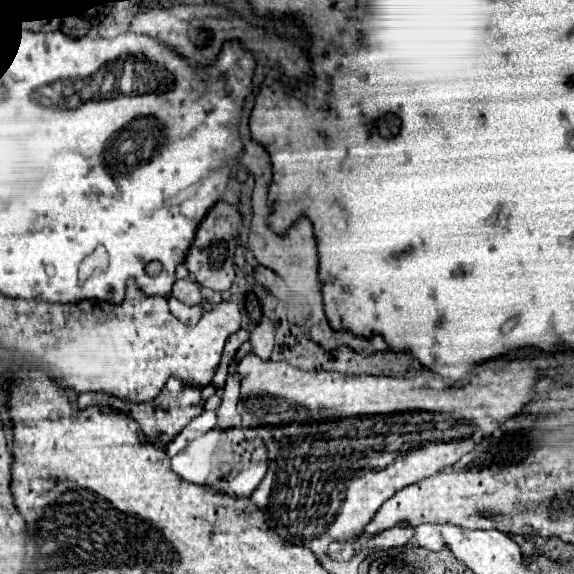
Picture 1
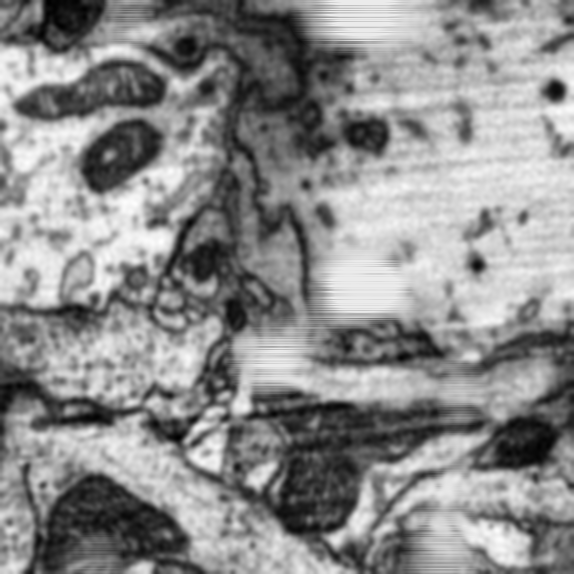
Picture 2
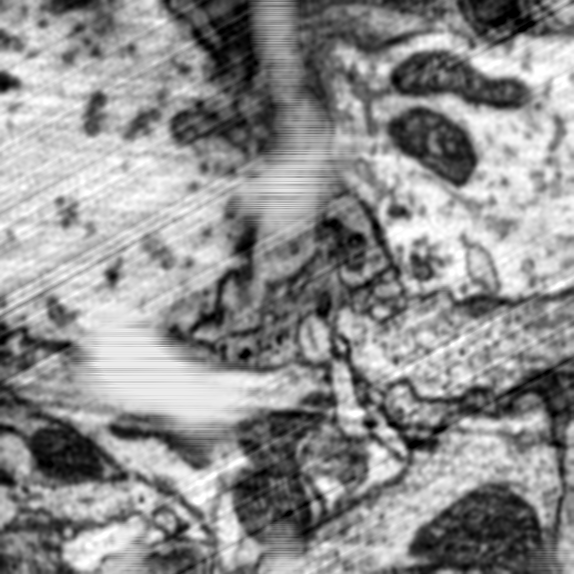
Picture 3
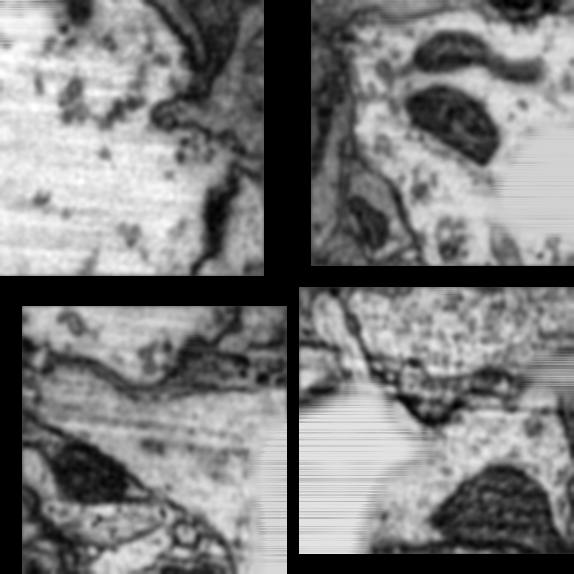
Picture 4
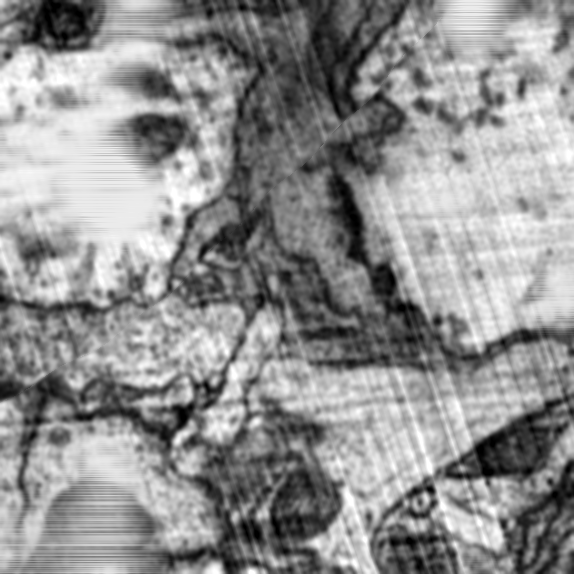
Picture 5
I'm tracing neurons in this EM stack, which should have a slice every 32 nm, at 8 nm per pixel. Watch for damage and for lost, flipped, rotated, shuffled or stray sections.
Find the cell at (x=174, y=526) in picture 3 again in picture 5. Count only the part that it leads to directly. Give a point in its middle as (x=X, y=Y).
(x=420, y=503)

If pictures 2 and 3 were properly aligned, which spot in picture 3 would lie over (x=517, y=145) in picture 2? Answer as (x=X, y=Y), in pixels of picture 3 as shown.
(x=40, y=136)

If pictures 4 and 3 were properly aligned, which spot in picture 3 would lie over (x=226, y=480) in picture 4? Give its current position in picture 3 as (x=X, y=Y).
(x=204, y=462)

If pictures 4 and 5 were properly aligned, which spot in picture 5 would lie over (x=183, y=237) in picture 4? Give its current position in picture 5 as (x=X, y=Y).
(x=377, y=241)

